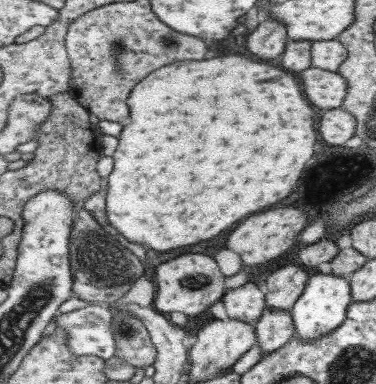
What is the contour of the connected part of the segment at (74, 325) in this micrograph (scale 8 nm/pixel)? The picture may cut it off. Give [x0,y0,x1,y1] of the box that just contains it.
[55,303,116,360]

